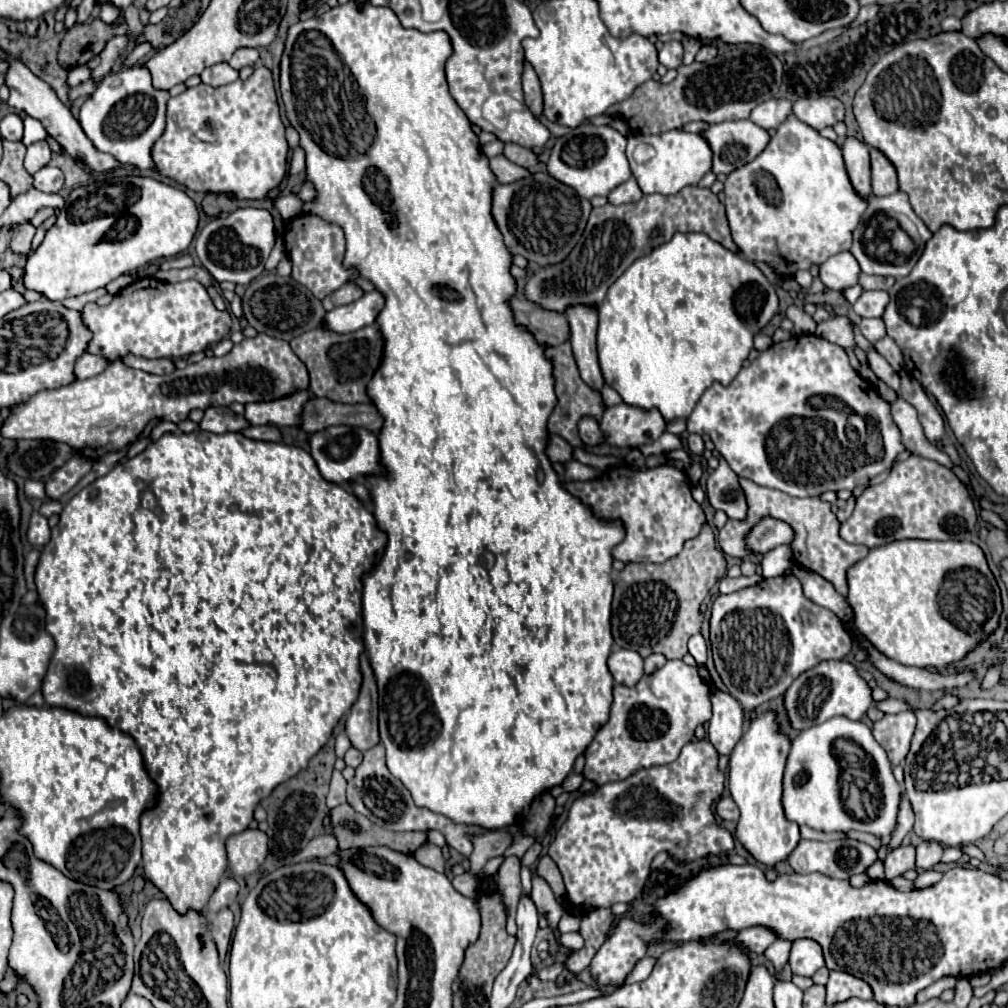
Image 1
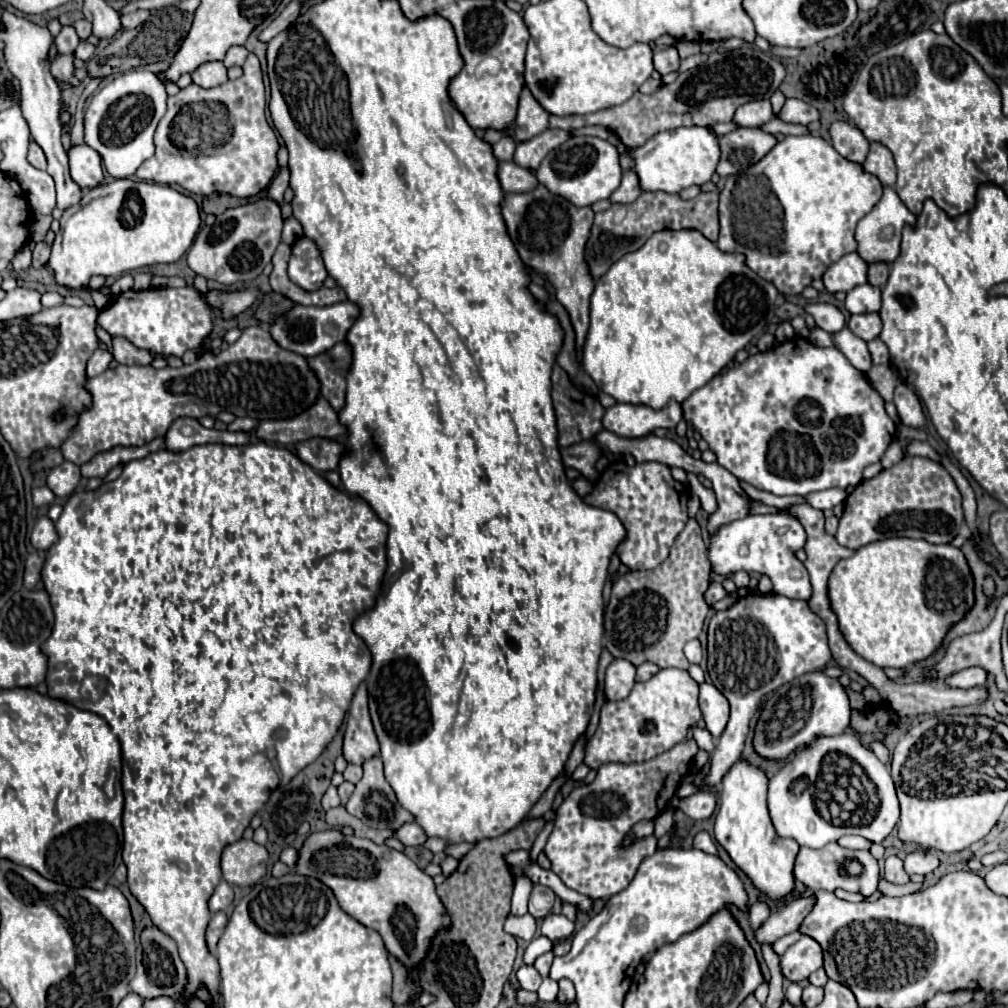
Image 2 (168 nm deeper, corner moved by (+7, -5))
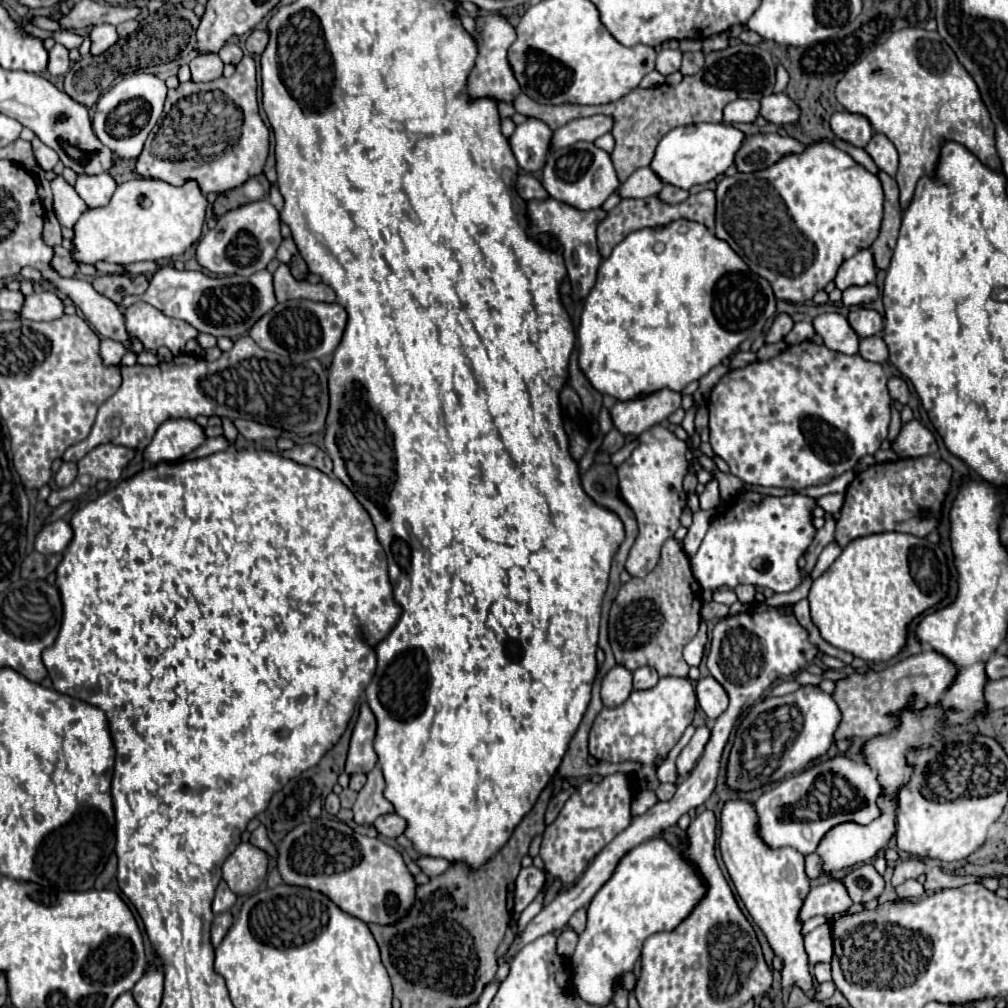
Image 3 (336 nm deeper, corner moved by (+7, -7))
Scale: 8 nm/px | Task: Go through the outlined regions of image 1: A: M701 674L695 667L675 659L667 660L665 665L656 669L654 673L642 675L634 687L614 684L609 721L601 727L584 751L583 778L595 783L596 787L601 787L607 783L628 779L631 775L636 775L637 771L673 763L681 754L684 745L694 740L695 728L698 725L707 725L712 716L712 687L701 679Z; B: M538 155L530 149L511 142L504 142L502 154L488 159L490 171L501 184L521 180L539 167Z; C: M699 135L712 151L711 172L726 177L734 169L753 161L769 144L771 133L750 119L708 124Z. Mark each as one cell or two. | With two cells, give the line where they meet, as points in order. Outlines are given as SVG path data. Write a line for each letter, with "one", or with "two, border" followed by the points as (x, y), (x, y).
A: one
B: two, border (501, 154), (511, 162), (526, 168), (530, 172)
C: one

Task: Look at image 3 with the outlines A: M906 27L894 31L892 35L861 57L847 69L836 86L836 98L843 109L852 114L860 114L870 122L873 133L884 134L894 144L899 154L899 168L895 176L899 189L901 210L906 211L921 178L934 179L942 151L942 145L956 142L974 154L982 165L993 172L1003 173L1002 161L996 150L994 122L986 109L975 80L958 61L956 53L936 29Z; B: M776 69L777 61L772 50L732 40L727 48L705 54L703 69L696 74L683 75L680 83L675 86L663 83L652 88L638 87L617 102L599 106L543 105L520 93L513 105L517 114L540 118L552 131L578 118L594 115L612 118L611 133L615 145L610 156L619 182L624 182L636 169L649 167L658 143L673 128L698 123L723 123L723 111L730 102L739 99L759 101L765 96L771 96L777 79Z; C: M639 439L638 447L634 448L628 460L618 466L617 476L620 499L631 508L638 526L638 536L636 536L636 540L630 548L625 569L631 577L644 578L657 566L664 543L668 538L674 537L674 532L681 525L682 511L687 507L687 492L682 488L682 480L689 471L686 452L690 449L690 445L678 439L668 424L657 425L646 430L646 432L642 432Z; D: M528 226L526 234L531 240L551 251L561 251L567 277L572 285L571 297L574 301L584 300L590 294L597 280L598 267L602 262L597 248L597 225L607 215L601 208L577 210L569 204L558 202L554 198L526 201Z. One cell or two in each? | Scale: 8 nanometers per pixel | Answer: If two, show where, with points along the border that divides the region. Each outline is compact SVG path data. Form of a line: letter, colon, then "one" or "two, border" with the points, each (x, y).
A: one
B: one
C: one
D: one

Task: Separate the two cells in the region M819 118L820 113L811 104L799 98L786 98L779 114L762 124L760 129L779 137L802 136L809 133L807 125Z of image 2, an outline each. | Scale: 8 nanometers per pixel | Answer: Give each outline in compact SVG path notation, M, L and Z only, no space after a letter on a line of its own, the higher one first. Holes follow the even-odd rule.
M786 98L782 109L776 115L782 122L790 124L808 125L819 120L820 113L809 103L799 98Z
M777 116L772 117L768 122L762 124L760 129L763 130L763 132L774 134L779 137L785 135L802 136L809 133L807 125L782 122Z

